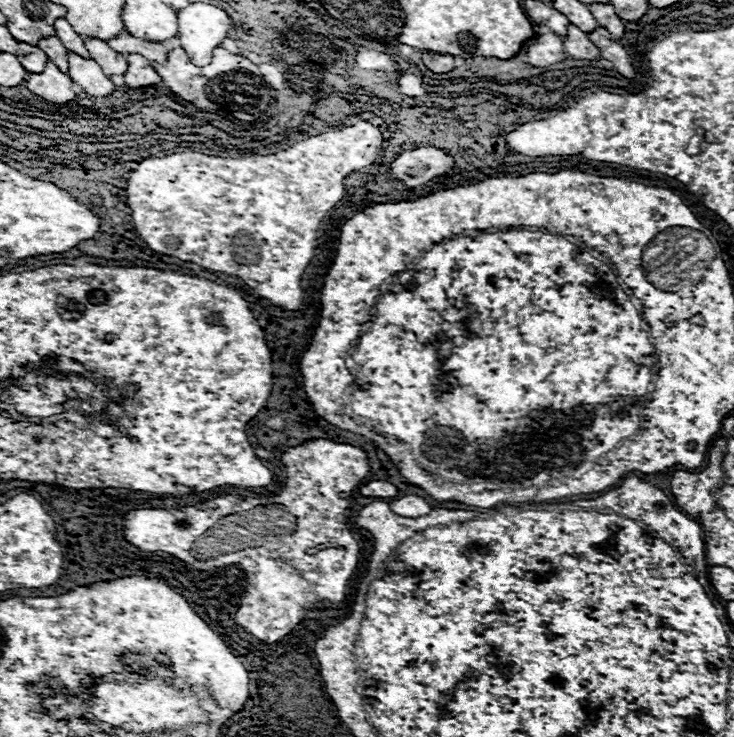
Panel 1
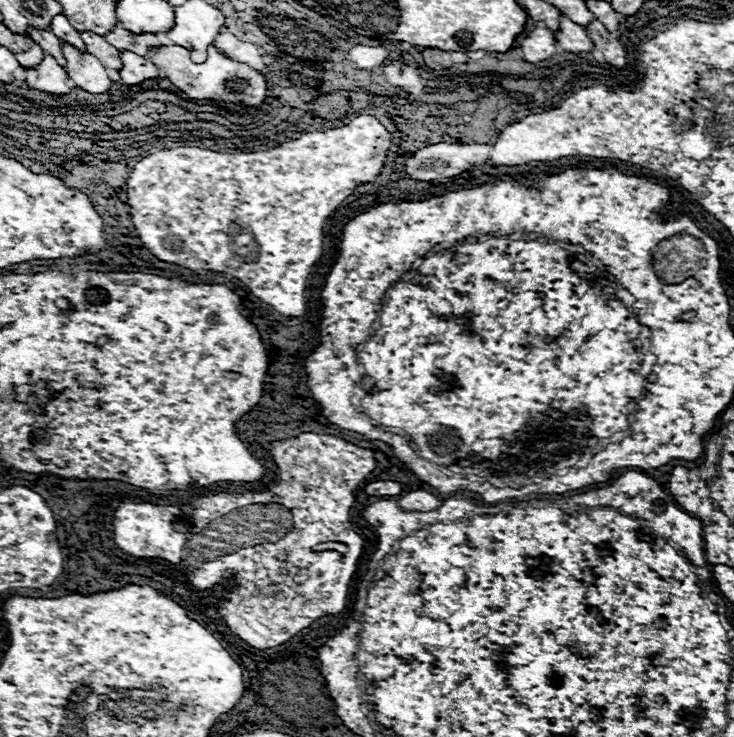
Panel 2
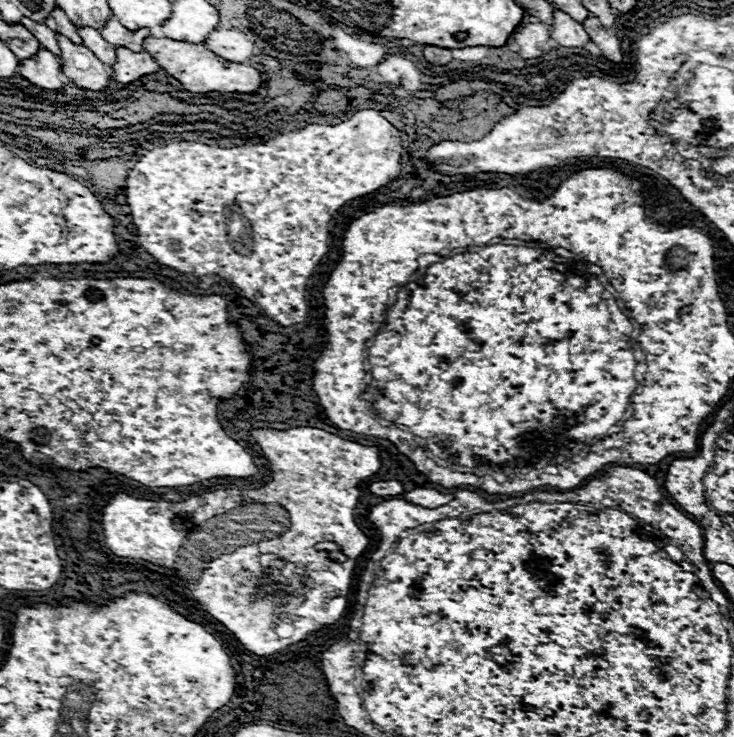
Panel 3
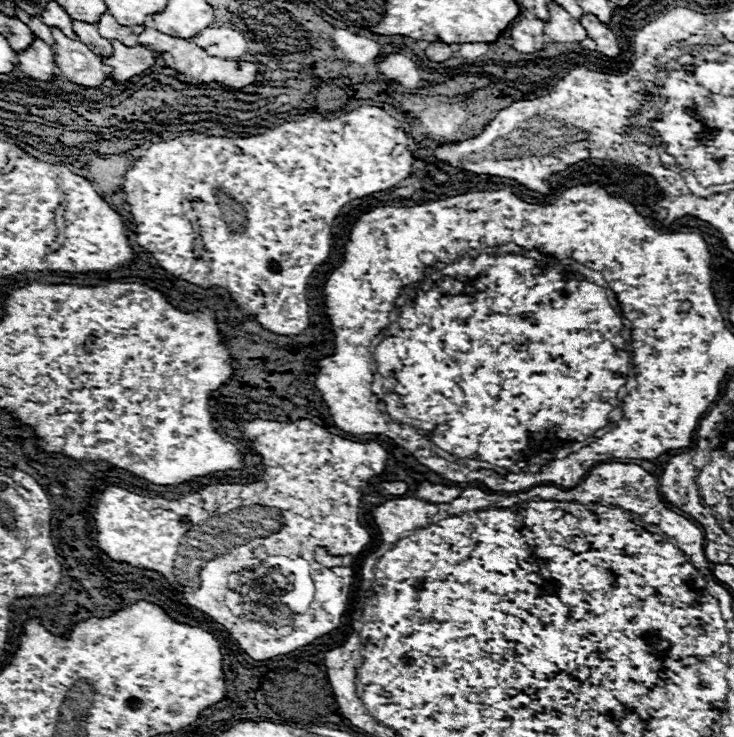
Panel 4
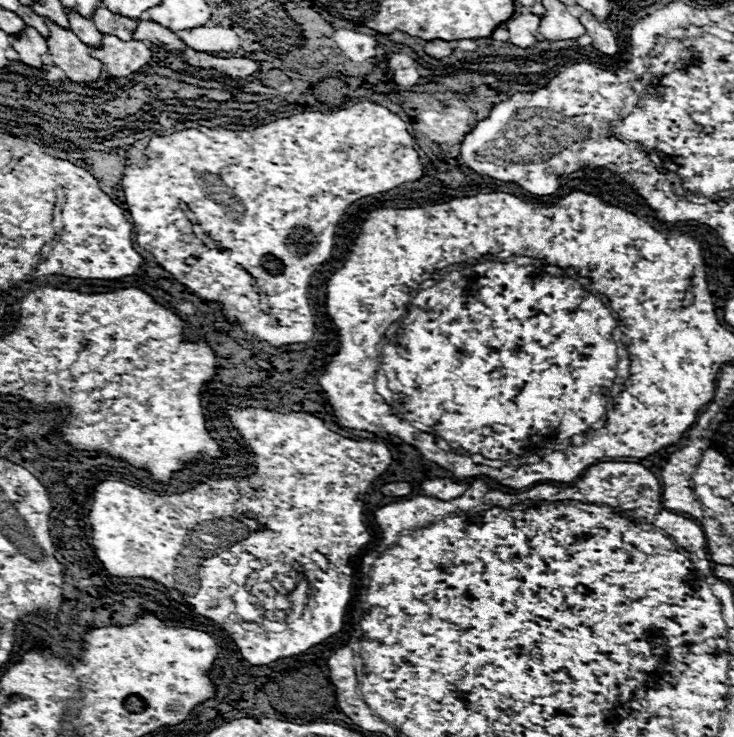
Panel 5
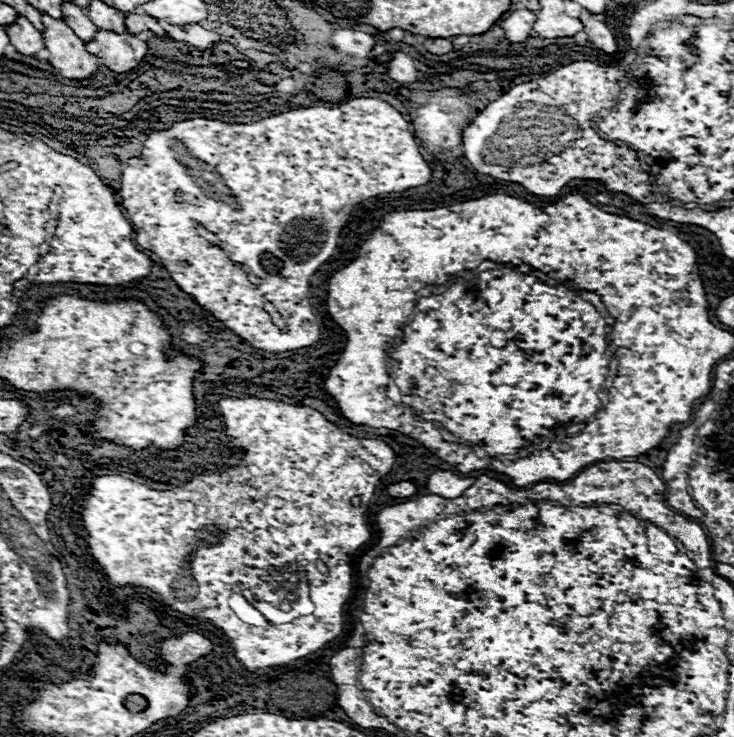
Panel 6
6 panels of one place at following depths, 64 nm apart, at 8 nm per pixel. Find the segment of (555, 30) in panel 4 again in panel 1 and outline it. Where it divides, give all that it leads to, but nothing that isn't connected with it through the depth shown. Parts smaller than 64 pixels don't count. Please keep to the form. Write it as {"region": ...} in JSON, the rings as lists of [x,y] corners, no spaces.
{"region":[[[574,24],[568,26],[568,36],[564,38],[564,46],[566,46],[566,54],[574,60],[598,60],[600,58],[600,50]]]}

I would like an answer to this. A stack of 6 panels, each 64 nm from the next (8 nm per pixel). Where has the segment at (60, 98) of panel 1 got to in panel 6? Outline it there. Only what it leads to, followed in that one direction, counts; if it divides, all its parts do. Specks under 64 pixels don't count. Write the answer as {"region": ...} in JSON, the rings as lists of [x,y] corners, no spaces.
{"region":[[[18,18],[18,22],[10,28],[6,28],[10,34],[10,44],[24,56],[36,56],[40,50],[44,50],[44,38],[42,32],[38,32],[26,18]]]}

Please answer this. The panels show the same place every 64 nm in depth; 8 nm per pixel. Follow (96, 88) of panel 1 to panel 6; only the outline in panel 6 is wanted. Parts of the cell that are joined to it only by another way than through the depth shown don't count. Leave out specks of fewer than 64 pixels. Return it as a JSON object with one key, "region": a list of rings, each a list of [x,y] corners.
{"region":[[[42,14],[42,22],[46,26],[44,30],[44,42],[46,42],[46,50],[50,54],[50,64],[54,68],[58,68],[62,72],[64,78],[70,78],[70,80],[86,80],[90,76],[96,74],[100,62],[94,54],[88,54],[84,42],[74,34],[74,30],[64,22],[64,20],[56,20],[56,18],[50,18],[48,14]]]}

